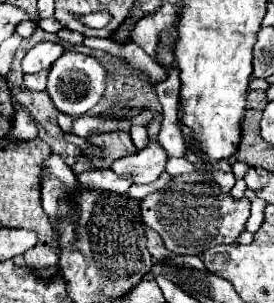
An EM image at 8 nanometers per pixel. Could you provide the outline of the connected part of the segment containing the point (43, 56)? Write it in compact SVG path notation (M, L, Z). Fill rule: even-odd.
M40 41L36 43L22 59L24 73L38 73L42 69L50 69L52 63L64 53L64 43L56 41Z

